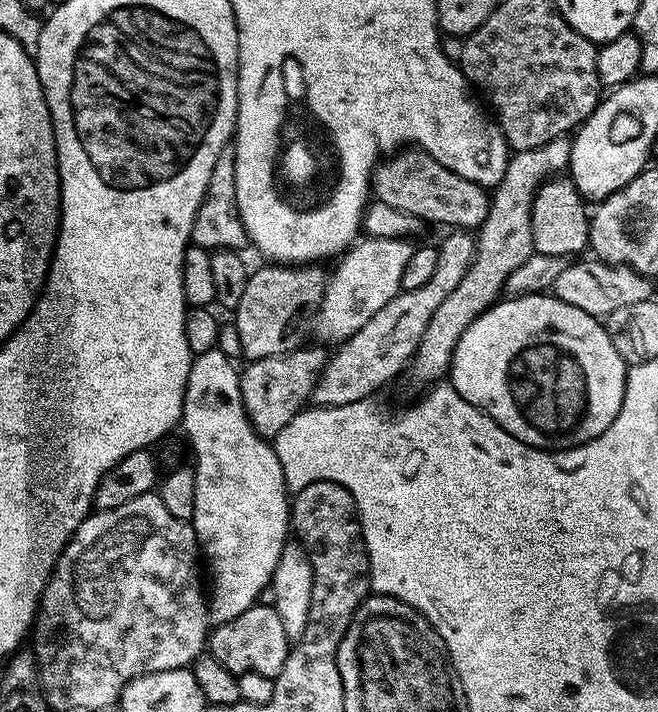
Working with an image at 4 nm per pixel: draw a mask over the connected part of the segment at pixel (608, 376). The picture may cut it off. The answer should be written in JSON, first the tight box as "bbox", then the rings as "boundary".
{"bbox":[450,294,629,450],"boundary":[[[537,294],[534,296],[514,296],[501,299],[499,302],[487,308],[480,317],[458,338],[458,346],[452,355],[452,367],[450,369],[450,383],[453,388],[466,398],[466,402],[473,404],[478,410],[482,410],[502,430],[514,434],[518,442],[526,442],[531,448],[543,448],[545,450],[559,450],[562,448],[576,448],[580,444],[590,442],[598,438],[614,422],[618,410],[622,410],[622,398],[626,394],[626,378],[629,365],[625,364],[622,354],[614,350],[614,342],[610,342],[610,334],[607,327],[597,317],[586,314],[586,310],[578,310],[578,306],[570,306],[570,302],[562,302],[554,294]]]}

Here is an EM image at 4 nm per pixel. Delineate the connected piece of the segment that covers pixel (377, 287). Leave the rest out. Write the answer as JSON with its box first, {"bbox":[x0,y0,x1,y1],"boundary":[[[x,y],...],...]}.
{"bbox":[315,238,414,342],"boundary":[[[360,238],[353,243],[335,261],[336,269],[328,276],[328,285],[320,303],[320,313],[316,316],[315,335],[324,340],[343,342],[349,340],[390,298],[401,291],[402,270],[406,270],[406,262],[410,262],[410,254],[414,247],[411,239],[405,238]]]}

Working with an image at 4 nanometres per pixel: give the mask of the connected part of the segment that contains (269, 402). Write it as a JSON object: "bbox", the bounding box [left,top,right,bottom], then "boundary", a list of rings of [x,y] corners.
{"bbox":[240,346,329,438],"boundary":[[[301,346],[285,356],[271,356],[245,363],[240,372],[242,402],[256,432],[265,438],[275,438],[299,412],[303,412],[312,399],[312,391],[328,364],[329,353],[320,348]]]}

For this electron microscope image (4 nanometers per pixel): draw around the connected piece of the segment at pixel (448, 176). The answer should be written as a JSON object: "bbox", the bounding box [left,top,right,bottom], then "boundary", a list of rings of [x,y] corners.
{"bbox":[370,146,489,230],"boundary":[[[412,146],[381,159],[372,171],[370,192],[375,199],[432,224],[449,224],[452,230],[476,230],[488,213],[489,193],[482,186],[446,170],[442,162]]]}

